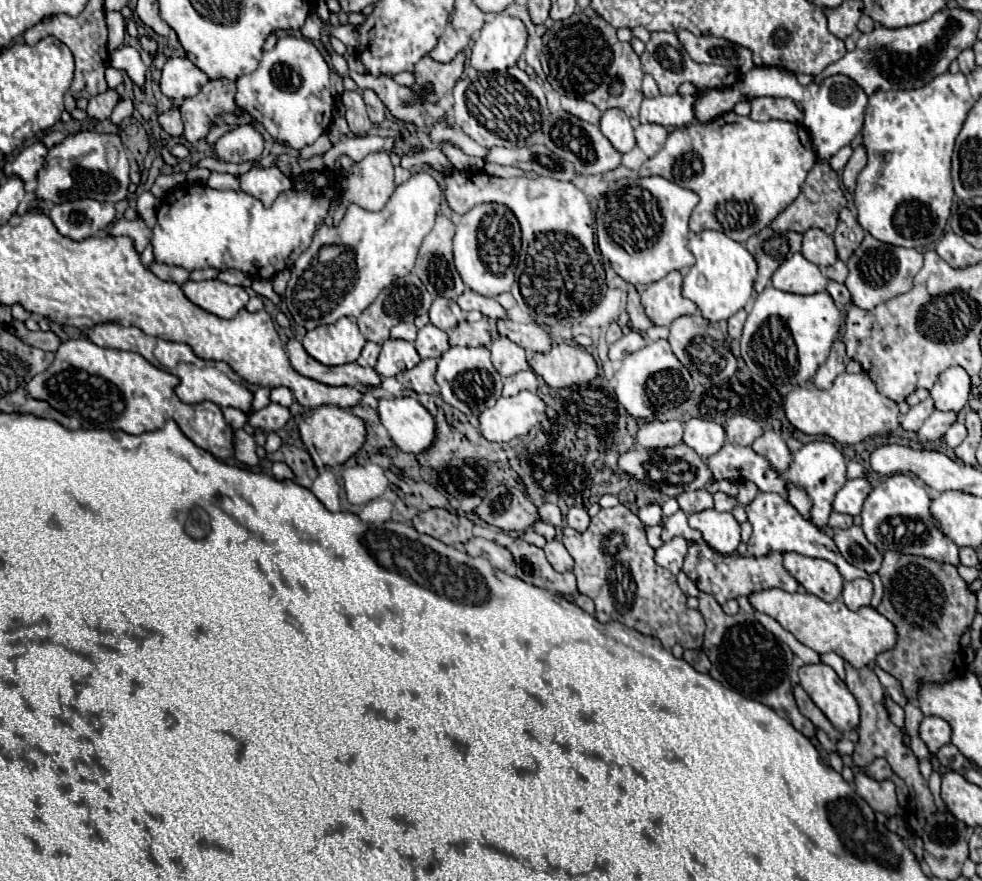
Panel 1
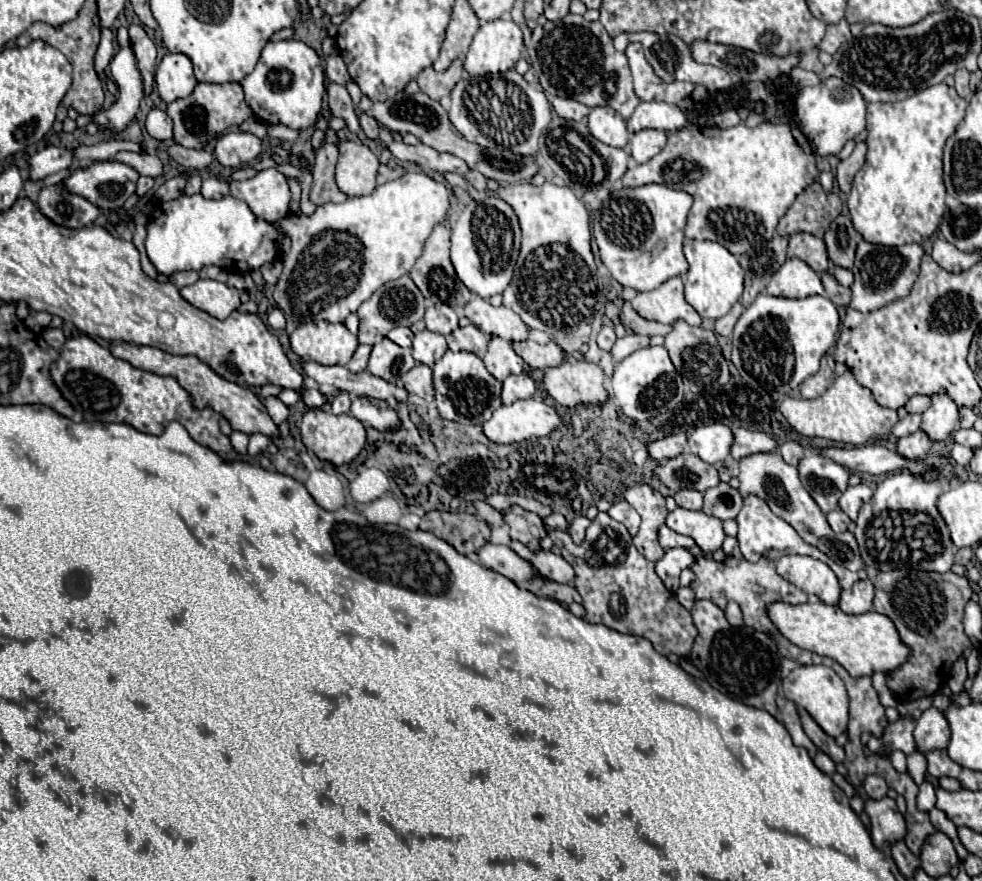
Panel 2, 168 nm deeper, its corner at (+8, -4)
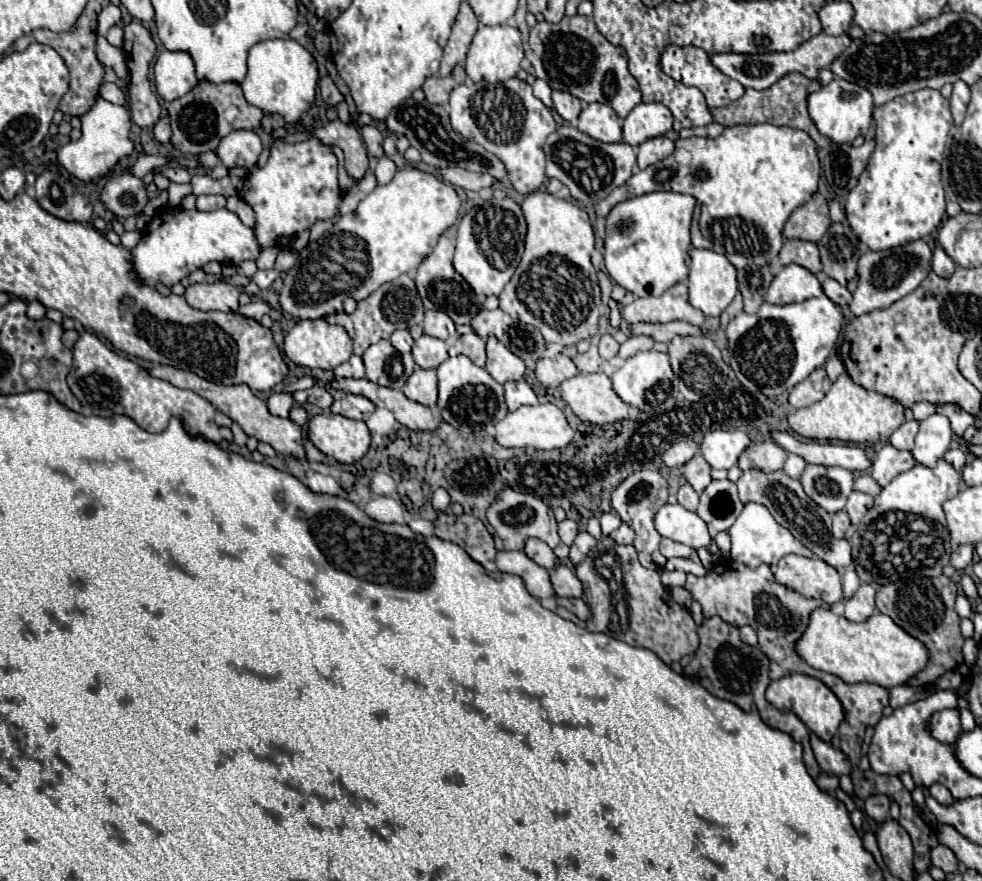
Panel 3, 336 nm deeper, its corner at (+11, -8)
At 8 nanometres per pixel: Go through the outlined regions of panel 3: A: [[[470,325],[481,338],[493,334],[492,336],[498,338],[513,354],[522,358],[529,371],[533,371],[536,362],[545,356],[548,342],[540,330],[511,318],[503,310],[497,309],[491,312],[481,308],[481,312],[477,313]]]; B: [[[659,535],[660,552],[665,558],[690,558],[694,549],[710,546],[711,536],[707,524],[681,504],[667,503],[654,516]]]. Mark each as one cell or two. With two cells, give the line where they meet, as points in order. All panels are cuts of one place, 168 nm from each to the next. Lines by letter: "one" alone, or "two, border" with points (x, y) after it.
A: one
B: two, border (662, 537), (668, 537), (677, 542), (685, 543), (693, 549)

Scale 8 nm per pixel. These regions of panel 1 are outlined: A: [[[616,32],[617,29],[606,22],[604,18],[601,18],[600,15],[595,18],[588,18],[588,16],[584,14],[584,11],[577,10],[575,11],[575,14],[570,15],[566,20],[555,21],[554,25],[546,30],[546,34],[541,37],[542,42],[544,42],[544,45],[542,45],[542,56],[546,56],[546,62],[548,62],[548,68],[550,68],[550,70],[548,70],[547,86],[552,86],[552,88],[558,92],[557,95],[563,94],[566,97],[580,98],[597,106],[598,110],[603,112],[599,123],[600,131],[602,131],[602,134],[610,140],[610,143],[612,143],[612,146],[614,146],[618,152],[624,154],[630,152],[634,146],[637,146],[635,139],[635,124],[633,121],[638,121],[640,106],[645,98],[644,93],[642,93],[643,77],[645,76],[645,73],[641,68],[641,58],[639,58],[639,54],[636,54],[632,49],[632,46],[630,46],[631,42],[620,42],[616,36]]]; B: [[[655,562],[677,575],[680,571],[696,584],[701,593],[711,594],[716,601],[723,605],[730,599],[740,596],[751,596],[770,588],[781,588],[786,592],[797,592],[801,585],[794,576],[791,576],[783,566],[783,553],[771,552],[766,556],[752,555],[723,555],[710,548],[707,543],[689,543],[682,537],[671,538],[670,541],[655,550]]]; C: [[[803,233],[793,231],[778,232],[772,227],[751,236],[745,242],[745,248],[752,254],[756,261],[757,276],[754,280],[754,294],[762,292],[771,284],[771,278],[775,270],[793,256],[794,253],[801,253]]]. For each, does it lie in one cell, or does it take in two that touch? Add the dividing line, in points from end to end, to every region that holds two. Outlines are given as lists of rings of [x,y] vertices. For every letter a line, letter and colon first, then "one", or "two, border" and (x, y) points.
A: two, border (603, 112), (610, 107), (617, 107), (633, 120)
B: two, border (689, 543), (682, 563), (683, 570)
C: one

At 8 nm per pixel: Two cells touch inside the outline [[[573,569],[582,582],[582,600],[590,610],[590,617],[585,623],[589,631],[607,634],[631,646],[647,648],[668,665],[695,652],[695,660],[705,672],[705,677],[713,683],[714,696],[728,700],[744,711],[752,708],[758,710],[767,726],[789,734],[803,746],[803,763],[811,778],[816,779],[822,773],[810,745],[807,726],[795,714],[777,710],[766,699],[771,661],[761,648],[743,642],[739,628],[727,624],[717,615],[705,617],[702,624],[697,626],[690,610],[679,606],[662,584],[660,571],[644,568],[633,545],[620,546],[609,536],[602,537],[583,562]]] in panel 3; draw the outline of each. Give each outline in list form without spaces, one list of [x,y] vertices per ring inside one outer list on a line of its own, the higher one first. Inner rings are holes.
[[[604,536],[581,564],[573,568],[582,582],[582,600],[590,610],[585,626],[631,646],[653,651],[665,664],[693,655],[700,646],[698,626],[688,608],[679,606],[661,582],[660,571],[644,568],[633,545],[620,546]]]
[[[719,616],[705,617],[704,621],[698,626],[698,636],[700,646],[695,651],[695,660],[699,662],[701,670],[705,672],[705,677],[713,683],[712,693],[714,696],[728,700],[732,704],[739,706],[744,711],[755,708],[758,710],[761,720],[783,733],[789,734],[799,745],[803,746],[803,763],[811,778],[816,779],[822,770],[817,763],[813,749],[810,745],[810,731],[793,713],[783,713],[777,710],[766,699],[767,687],[770,684],[769,664],[771,661],[763,654],[761,648],[749,646],[740,637],[740,629],[727,624]]]

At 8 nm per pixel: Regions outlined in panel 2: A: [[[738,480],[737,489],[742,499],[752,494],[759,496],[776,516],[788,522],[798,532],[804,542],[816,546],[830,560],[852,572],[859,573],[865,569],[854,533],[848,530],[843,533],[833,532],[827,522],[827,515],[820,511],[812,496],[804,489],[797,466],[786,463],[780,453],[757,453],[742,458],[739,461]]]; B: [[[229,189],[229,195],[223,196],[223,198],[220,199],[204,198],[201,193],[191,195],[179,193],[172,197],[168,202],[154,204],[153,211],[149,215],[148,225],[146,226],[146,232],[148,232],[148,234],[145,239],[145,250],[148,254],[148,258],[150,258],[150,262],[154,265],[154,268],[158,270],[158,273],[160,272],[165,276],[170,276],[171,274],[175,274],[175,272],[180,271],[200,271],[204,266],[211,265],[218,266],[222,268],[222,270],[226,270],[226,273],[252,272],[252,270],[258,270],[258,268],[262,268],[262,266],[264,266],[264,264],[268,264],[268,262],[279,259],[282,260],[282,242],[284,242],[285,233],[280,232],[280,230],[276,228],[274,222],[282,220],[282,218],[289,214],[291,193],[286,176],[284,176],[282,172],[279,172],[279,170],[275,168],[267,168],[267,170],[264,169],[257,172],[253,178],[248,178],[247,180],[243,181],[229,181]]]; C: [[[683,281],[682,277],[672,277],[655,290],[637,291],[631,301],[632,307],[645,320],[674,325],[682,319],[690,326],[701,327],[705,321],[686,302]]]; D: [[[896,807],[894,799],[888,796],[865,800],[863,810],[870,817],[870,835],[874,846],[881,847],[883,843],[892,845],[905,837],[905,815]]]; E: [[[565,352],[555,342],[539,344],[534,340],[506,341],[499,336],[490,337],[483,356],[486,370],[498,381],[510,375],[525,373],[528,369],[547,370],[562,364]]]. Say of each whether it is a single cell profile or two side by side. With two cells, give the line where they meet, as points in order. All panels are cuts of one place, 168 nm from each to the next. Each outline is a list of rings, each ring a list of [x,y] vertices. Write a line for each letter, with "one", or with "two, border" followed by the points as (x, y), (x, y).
A: one
B: two, border (229, 195), (241, 199), (255, 215), (273, 222)
C: one
D: one
E: two, border (511, 341), (511, 346), (523, 360), (526, 368)

